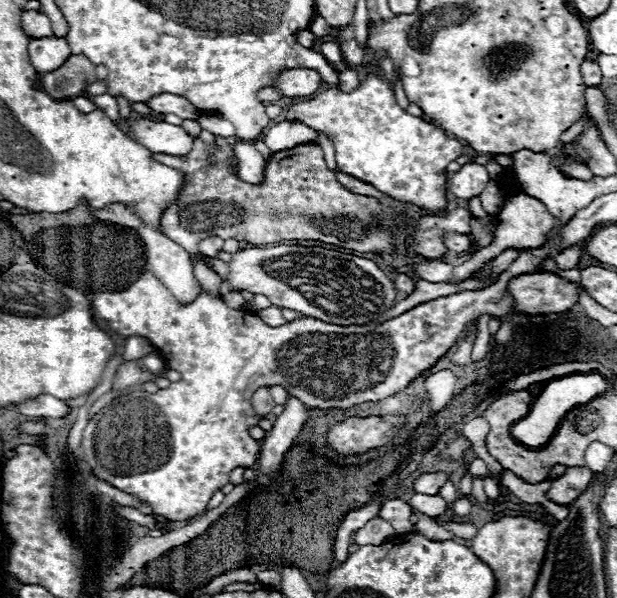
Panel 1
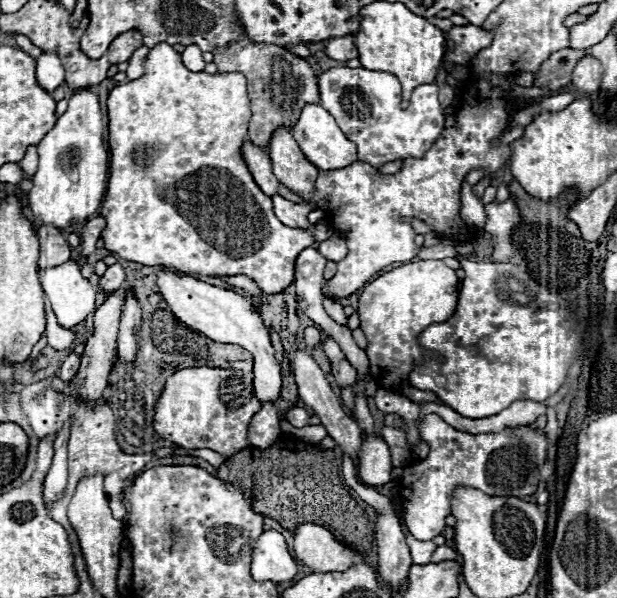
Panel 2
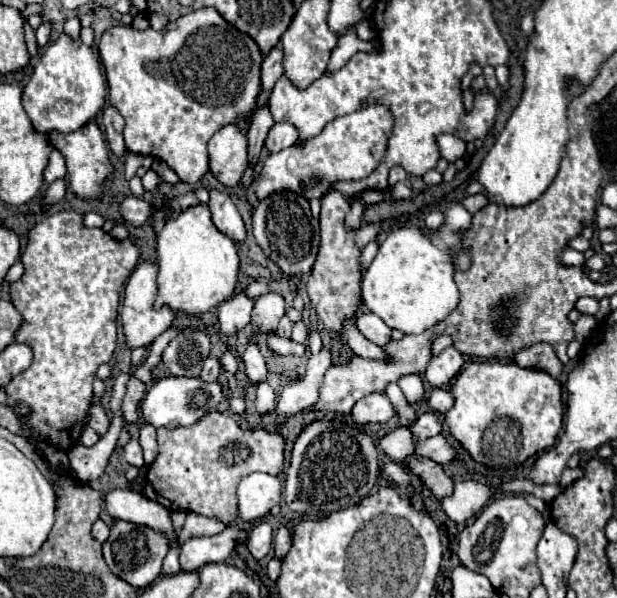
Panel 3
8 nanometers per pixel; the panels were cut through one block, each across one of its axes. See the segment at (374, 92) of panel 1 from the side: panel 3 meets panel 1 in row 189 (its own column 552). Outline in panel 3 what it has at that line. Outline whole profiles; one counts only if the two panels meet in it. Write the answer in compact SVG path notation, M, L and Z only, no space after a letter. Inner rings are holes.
M478 360L466 366L452 384L452 394L456 398L454 408L446 412L446 424L450 434L470 452L476 462L488 468L510 468L522 464L526 458L552 448L564 420L562 384L540 368L522 368L514 362L502 360Z

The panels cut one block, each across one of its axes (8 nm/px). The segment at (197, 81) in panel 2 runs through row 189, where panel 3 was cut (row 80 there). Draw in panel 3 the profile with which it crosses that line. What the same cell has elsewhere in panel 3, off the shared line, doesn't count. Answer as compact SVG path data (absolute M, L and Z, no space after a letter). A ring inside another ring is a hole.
M200 8L180 16L174 24L154 30L112 26L100 38L100 58L106 70L110 104L124 116L128 152L164 160L186 184L196 184L208 172L208 140L236 116L250 112L260 92L262 54L258 44L228 24L216 8Z

